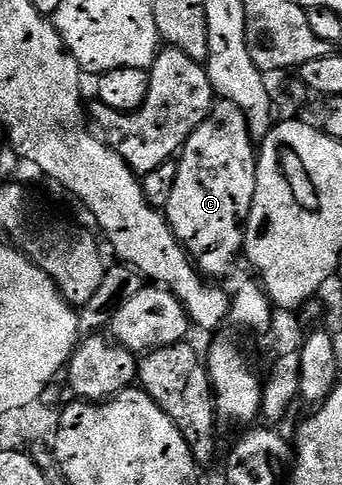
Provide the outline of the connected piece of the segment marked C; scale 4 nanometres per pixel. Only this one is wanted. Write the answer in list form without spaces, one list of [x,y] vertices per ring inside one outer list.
[[[223,99],[217,100],[212,106],[212,110],[208,112],[204,122],[197,127],[195,131],[188,136],[186,142],[178,154],[178,179],[174,179],[174,191],[170,191],[170,203],[163,209],[163,214],[168,219],[168,225],[174,231],[174,235],[184,244],[184,249],[188,252],[188,256],[192,258],[197,269],[208,279],[220,279],[216,277],[224,277],[232,269],[232,264],[236,261],[236,256],[241,256],[244,247],[244,223],[248,220],[248,212],[252,206],[254,199],[254,191],[256,190],[256,159],[258,156],[257,146],[254,144],[248,124],[246,123],[246,115],[242,115],[240,108],[234,103]]]

